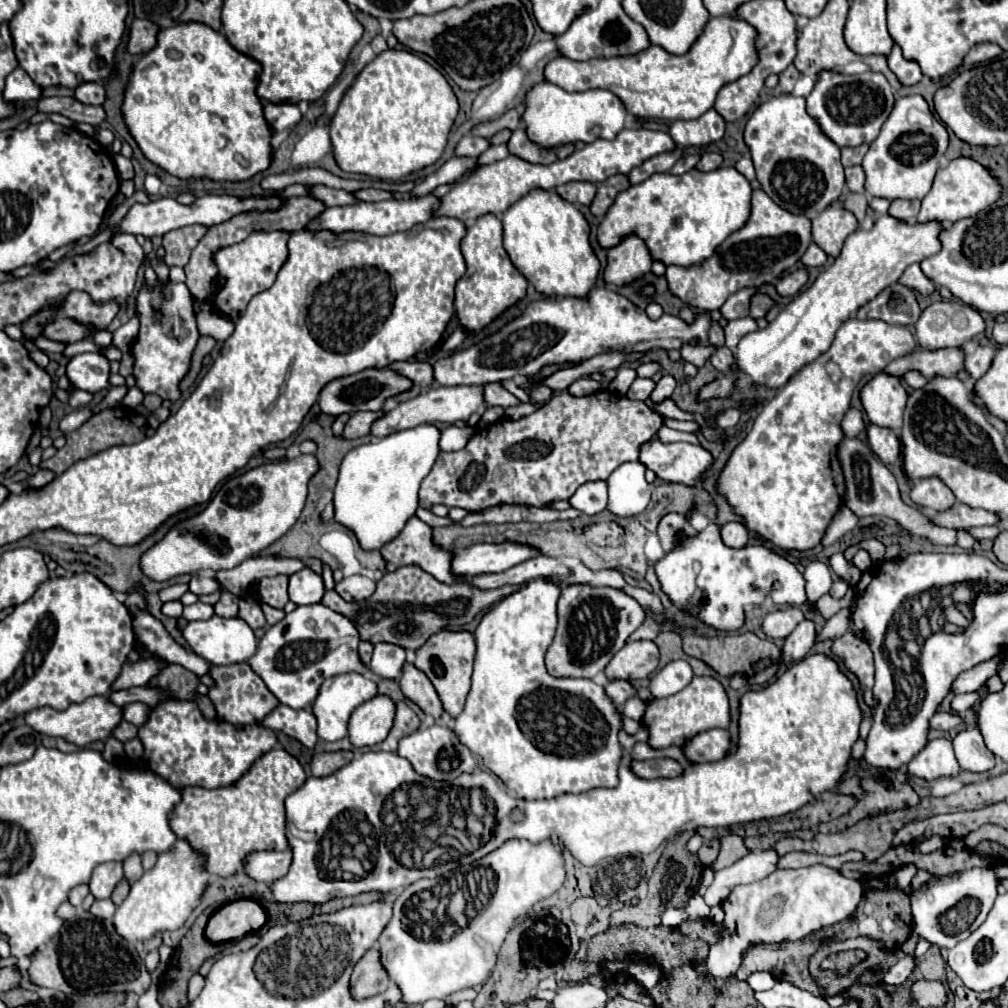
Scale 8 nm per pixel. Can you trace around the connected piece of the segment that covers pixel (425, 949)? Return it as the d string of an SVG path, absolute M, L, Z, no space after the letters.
M507 840L503 846L487 854L481 862L497 870L497 894L493 902L485 908L485 914L477 914L473 922L461 934L455 934L449 942L425 942L409 934L409 926L403 922L403 906L413 890L405 890L393 908L393 918L383 930L381 942L381 962L389 972L391 980L401 988L405 1004L423 1004L429 998L445 1000L449 994L461 988L479 989L493 972L499 948L513 928L513 922L529 912L539 900L549 898L565 882L565 860L559 846L551 840L533 844L529 840Z

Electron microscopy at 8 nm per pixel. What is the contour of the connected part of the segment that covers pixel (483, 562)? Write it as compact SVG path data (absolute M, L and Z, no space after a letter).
M501 542L501 544L475 544L465 552L455 554L453 572L463 574L467 578L483 574L483 572L505 572L519 562L539 556L541 550L531 544L519 542Z

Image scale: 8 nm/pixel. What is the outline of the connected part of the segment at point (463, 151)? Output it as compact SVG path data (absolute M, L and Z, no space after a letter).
M463 136L455 148L455 156L457 158L477 158L481 152L485 152L489 148L489 142L485 138L477 138L477 136Z

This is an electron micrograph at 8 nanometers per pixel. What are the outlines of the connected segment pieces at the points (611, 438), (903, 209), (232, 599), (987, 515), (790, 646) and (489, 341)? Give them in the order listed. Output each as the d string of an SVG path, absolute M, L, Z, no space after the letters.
M567 388L557 390L533 414L519 420L501 418L475 432L463 450L439 452L431 472L421 482L419 506L431 508L435 504L445 504L449 508L459 506L467 512L479 512L499 504L525 504L543 508L553 500L569 500L583 482L607 480L617 466L637 460L641 444L649 442L661 424L663 418L647 408L645 402L615 396L609 390L599 390L589 396L573 396Z
M893 200L889 214L899 218L899 220L911 220L913 222L917 212L919 212L919 206L921 206L919 200Z
M227 590L221 594L221 598L213 604L213 610L217 616L223 616L223 618L231 618L231 616L237 616L237 596L235 594L229 594Z
M955 504L953 508L935 514L933 522L937 522L939 526L945 528L971 528L971 526L993 526L999 524L999 516L989 512L989 510L979 510L979 508L971 508L965 504Z
M803 620L797 624L797 628L785 638L785 646L781 648L783 658L791 664L797 662L801 658L805 658L811 648L815 646L817 640L817 630L815 630L815 622L813 620Z
M593 288L587 302L579 298L549 298L529 304L523 316L509 322L497 334L487 336L463 352L453 352L447 358L437 360L433 370L437 384L441 386L487 384L513 376L535 376L547 366L577 364L593 354L635 354L655 348L675 350L685 344L721 348L725 346L723 326L709 314L695 314L691 324L669 314L663 314L659 320L651 320L645 310L637 308L625 296L605 288Z

